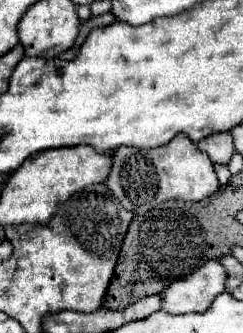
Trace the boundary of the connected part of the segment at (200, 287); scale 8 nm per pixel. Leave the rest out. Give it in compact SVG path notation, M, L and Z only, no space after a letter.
M207 261L191 275L173 281L163 291L163 311L167 313L203 313L213 299L225 291L227 269L219 261Z

